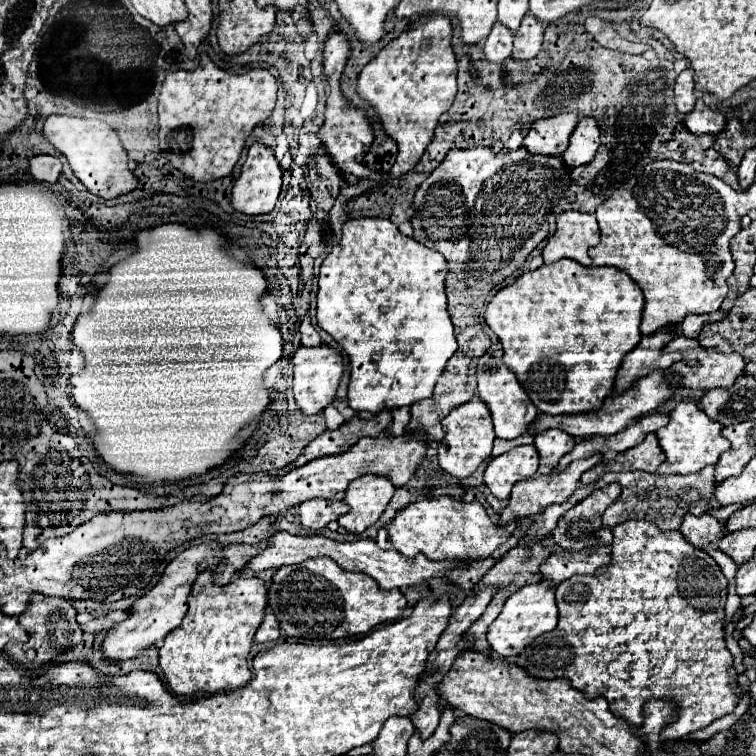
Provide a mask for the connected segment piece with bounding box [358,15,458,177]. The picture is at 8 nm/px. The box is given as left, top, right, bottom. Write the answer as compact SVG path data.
M424 15L398 39L390 41L360 73L358 95L380 115L384 131L398 143L398 161L390 169L392 177L410 171L428 143L442 113L456 97L458 65L452 51L452 21L444 15Z

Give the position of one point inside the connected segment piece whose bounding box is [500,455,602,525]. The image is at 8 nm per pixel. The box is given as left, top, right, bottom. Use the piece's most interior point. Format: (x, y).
(529, 497)

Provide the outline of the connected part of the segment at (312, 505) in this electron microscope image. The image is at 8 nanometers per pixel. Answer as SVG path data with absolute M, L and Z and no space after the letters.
M326 499L304 501L298 507L300 521L306 529L322 529L330 521L336 521L340 515L344 515L348 511L350 511L350 507L344 501L326 501Z

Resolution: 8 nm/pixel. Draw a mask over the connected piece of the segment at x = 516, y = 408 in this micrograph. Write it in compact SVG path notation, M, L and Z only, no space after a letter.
M488 351L478 359L478 395L482 401L486 401L492 413L494 431L498 439L516 439L524 429L528 429L528 425L538 415L538 409L518 383L516 375L504 365L502 351Z

